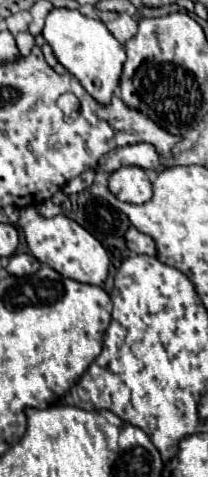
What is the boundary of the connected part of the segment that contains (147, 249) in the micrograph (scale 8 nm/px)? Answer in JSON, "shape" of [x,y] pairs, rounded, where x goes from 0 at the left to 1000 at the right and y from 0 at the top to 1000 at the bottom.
{"shape":[[[625,476],[615,488],[606,488],[606,509],[635,526],[654,530],[692,530],[692,535],[750,535],[750,509],[721,493],[692,493],[673,488],[663,480]]]}

